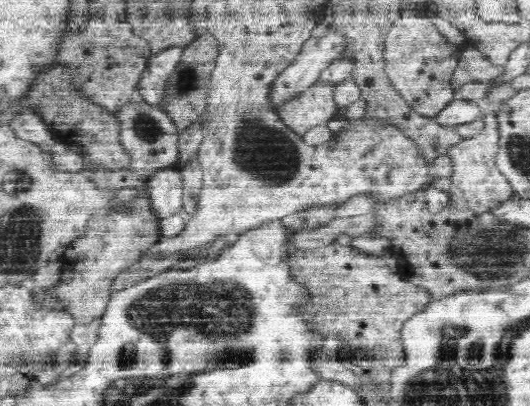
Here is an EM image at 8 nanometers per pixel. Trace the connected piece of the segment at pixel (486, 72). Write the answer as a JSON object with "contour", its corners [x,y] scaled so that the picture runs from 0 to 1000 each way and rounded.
{"contour":[[[877,111],[877,123],[872,131],[866,163],[853,187],[858,227],[877,202],[919,204],[943,190],[955,172],[953,165],[926,155],[896,113]]]}

